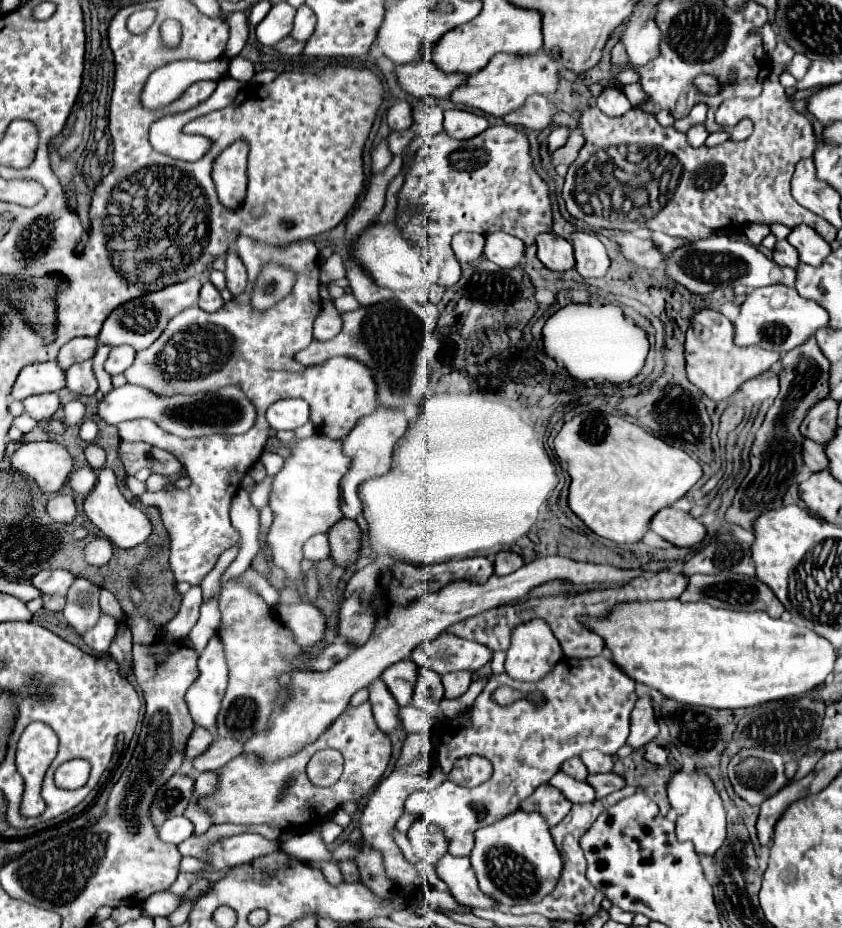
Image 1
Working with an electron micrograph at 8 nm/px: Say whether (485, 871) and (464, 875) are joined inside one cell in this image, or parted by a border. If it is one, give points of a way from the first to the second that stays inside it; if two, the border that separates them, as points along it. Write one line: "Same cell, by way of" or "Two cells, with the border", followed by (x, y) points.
Two cells, with the border (470, 857), (480, 890), (492, 898), (493, 901), (499, 903), (502, 908)

